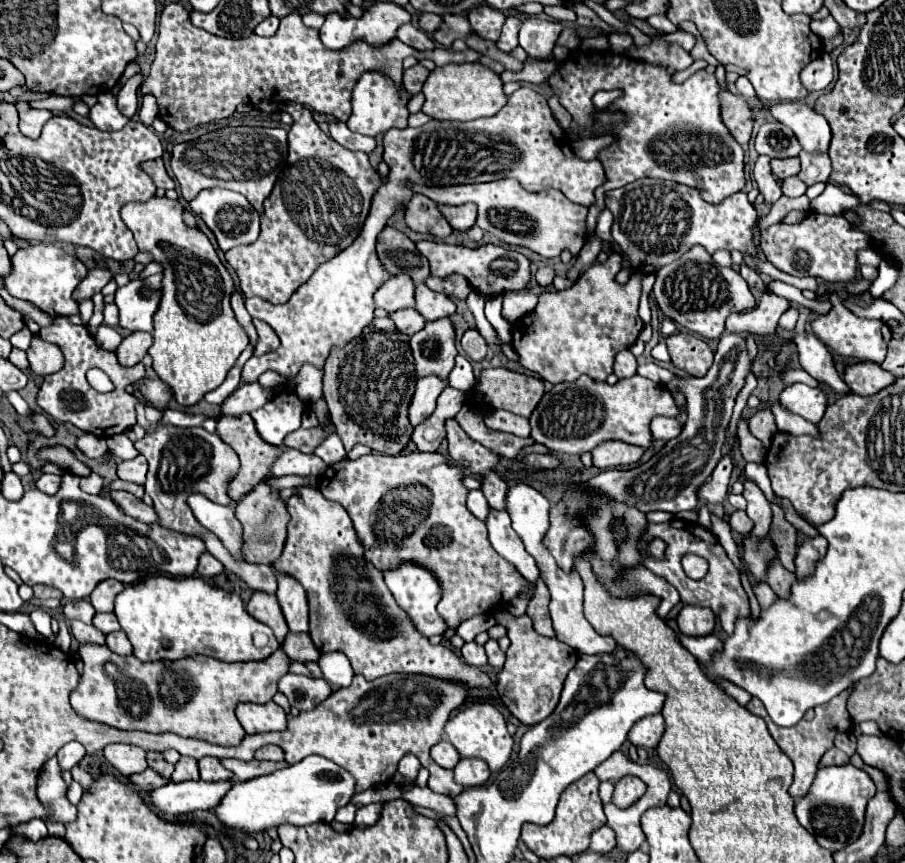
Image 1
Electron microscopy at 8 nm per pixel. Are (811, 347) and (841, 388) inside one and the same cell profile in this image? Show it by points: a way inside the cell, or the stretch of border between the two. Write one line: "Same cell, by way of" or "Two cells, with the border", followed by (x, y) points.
Same cell, by way of (818, 369)

